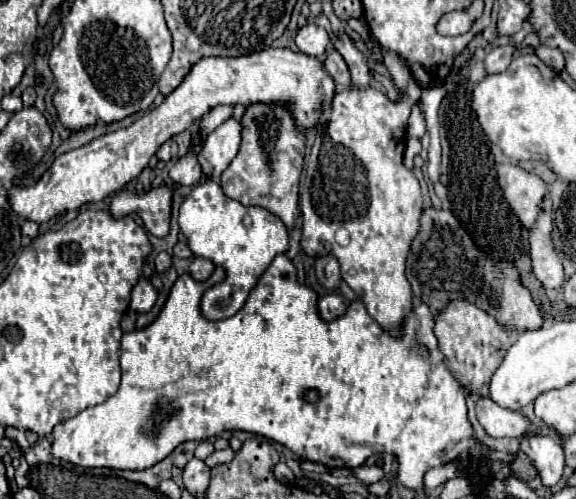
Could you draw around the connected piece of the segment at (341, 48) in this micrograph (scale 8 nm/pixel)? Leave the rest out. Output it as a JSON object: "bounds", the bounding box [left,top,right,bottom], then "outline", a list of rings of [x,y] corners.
{"bounds":[334,36,372,86],"outline":[[[338,36],[334,40],[334,48],[342,54],[342,58],[348,64],[348,70],[352,74],[352,86],[368,86],[368,82],[372,80],[372,74],[368,70],[366,58],[362,56],[362,52],[352,44],[352,40],[348,36]]]}

